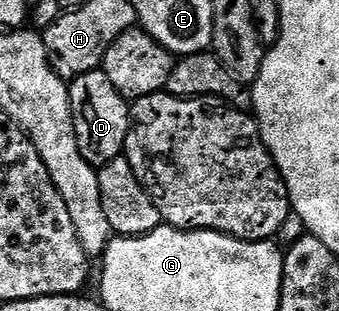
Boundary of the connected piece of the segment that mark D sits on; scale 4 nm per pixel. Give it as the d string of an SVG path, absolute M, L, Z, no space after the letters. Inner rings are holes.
M101 70L86 72L70 81L71 113L75 119L75 133L79 149L92 166L108 164L124 151L127 135L131 129L131 110L128 101L109 82Z

